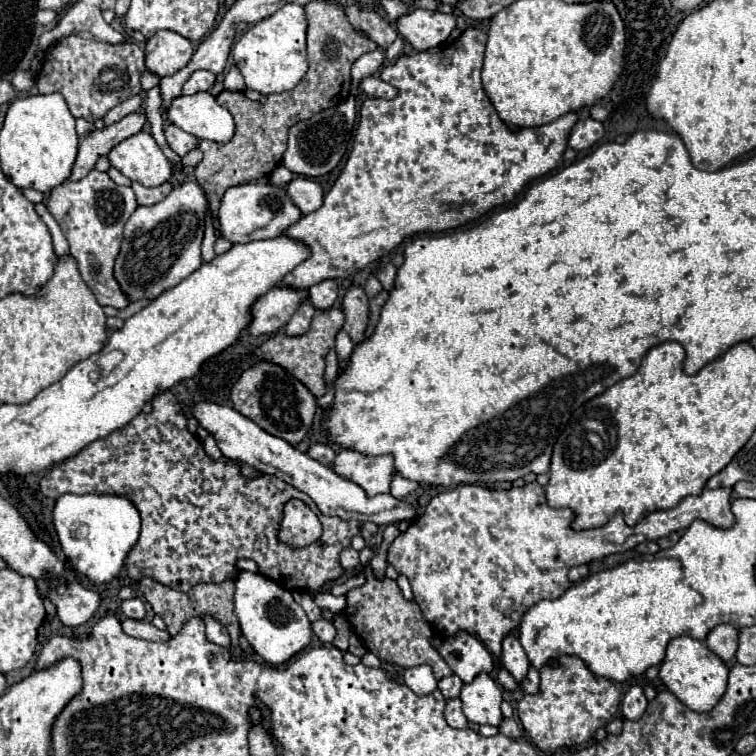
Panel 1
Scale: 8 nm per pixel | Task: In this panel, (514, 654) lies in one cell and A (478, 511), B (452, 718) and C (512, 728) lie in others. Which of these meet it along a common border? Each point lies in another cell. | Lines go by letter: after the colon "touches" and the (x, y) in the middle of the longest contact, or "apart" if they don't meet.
A: touches (502, 642)
B: apart
C: apart

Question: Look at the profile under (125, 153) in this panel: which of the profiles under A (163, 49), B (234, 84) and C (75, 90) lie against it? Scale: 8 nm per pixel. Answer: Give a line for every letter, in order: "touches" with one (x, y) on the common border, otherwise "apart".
A: apart
B: apart
C: apart

